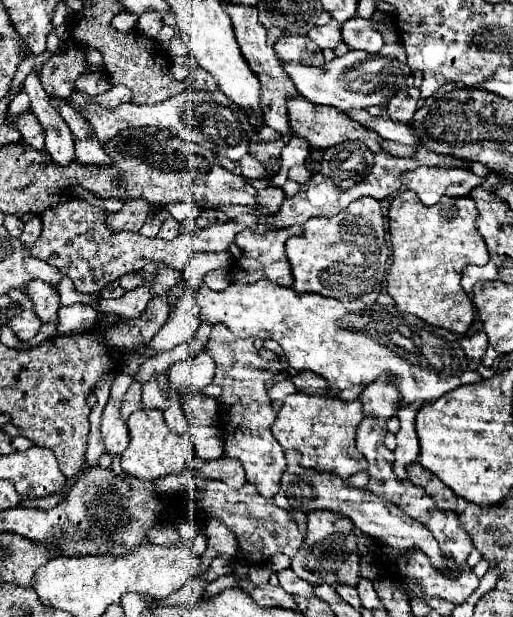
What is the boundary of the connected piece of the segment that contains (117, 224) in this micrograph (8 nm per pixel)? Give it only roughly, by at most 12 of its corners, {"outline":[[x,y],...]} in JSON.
{"outline":[[126,200],[108,214],[110,230],[138,232],[152,204]]}

